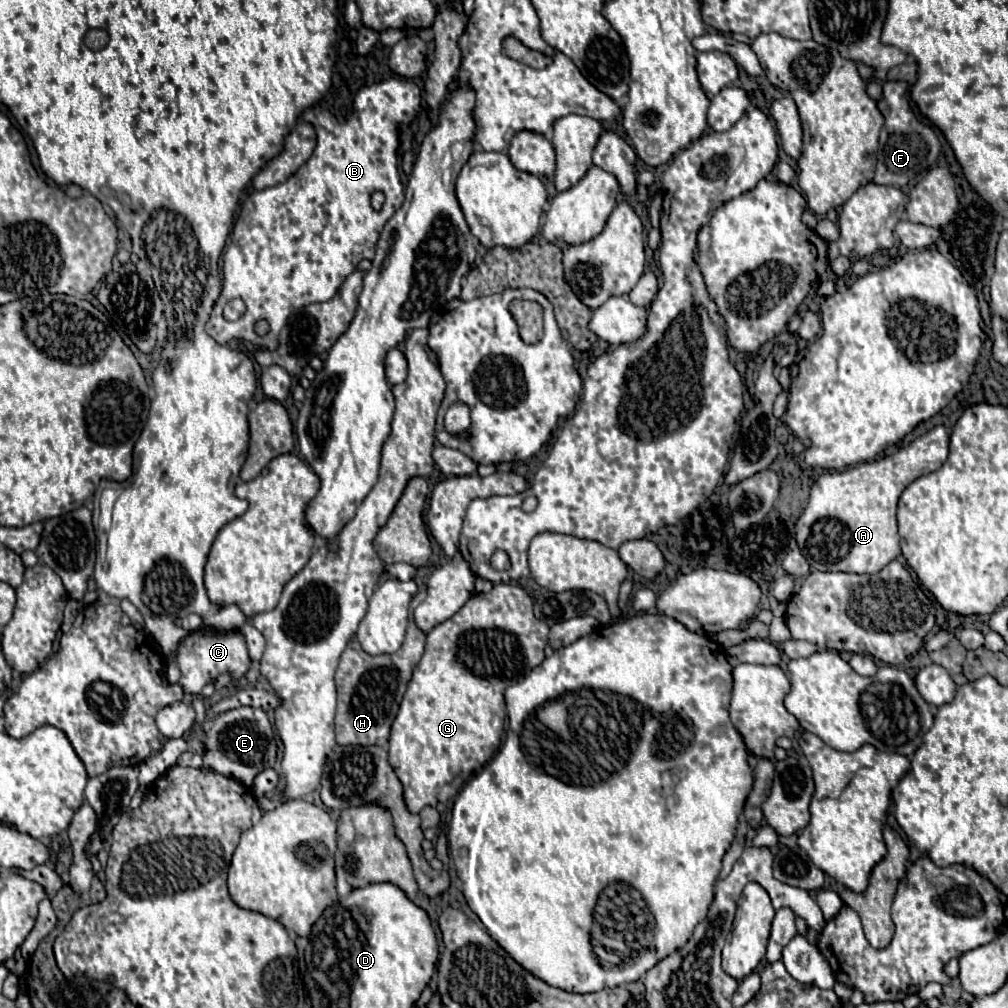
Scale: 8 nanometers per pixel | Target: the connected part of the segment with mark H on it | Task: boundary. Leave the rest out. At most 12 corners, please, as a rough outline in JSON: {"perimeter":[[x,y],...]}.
{"perimeter":[[414,622],[394,654],[350,640],[336,670],[336,740],[384,746],[424,654]]}

